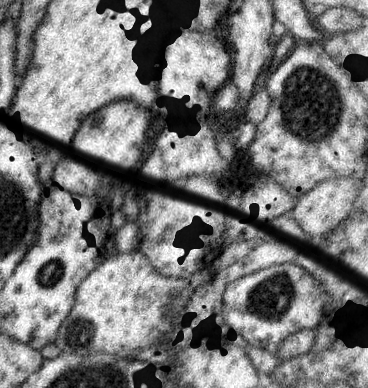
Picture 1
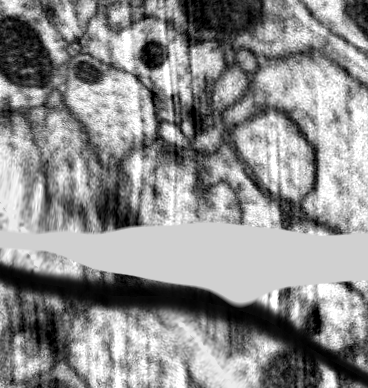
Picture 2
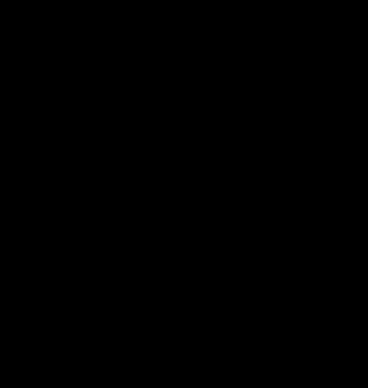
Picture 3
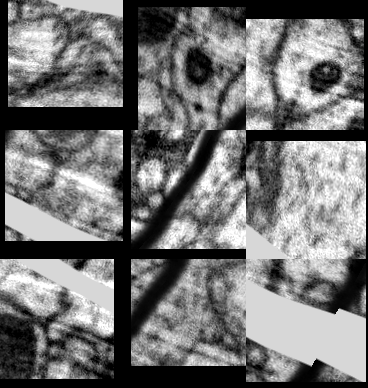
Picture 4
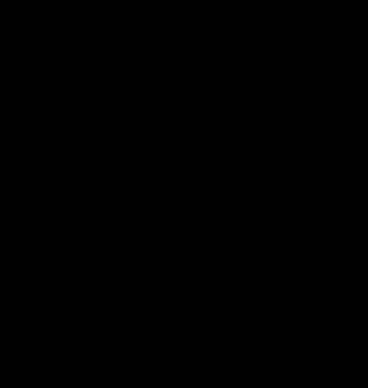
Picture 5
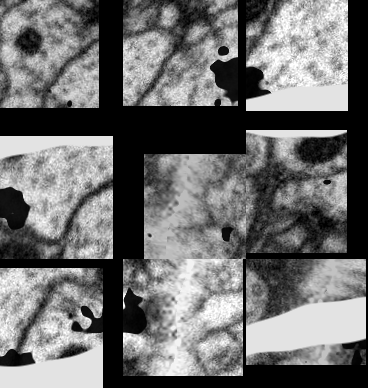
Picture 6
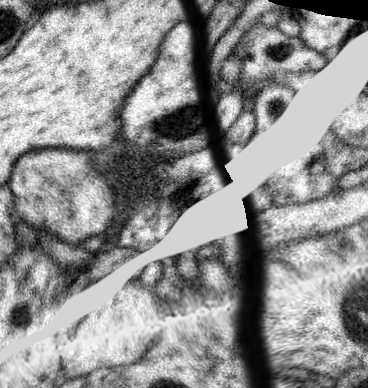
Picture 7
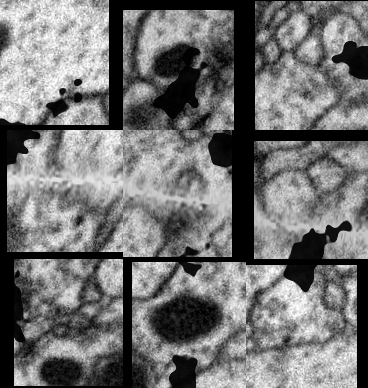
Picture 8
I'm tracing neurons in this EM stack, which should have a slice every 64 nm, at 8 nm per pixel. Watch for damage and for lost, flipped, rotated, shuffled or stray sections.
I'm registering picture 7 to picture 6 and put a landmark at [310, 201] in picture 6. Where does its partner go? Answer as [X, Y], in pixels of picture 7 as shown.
[184, 178]

